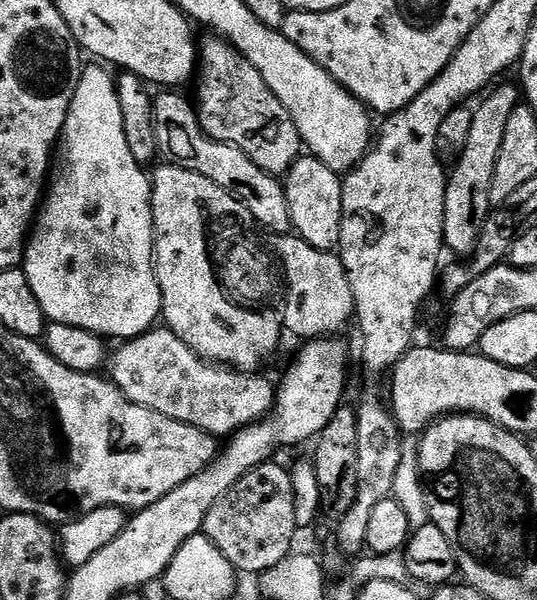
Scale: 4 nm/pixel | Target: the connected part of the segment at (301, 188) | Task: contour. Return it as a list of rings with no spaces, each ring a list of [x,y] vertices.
[[[301,155],[285,174],[285,188],[289,199],[291,228],[309,247],[328,251],[339,244],[343,218],[343,177],[334,173],[321,159]]]

